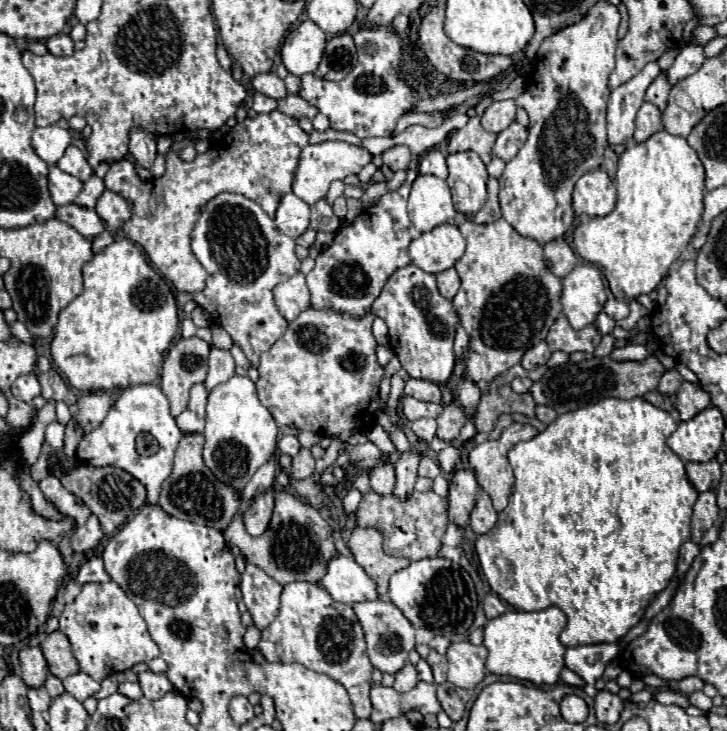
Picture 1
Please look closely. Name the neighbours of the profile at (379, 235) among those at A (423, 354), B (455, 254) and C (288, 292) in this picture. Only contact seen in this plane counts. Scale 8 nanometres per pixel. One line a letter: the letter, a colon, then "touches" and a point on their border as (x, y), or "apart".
A: touches (385, 284)
B: touches (408, 247)
C: touches (308, 290)

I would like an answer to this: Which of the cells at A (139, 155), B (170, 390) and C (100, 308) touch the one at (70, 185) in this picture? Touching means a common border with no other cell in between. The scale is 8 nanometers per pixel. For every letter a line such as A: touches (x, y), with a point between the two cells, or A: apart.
A: apart
B: apart
C: apart

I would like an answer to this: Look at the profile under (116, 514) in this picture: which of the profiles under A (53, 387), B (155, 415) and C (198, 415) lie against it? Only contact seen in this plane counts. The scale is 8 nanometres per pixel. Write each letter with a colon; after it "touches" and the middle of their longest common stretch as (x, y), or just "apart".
A: apart
B: touches (121, 469)
C: apart

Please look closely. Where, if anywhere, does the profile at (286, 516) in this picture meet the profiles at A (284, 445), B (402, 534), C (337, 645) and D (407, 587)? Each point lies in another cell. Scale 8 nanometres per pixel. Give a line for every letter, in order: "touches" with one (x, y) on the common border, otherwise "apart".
A: apart
B: apart
C: touches (301, 580)
D: apart

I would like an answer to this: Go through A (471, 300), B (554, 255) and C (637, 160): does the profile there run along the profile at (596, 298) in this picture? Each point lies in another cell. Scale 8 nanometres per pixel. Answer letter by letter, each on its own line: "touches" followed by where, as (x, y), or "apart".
A: touches (560, 296)
B: touches (570, 271)
C: touches (600, 273)

